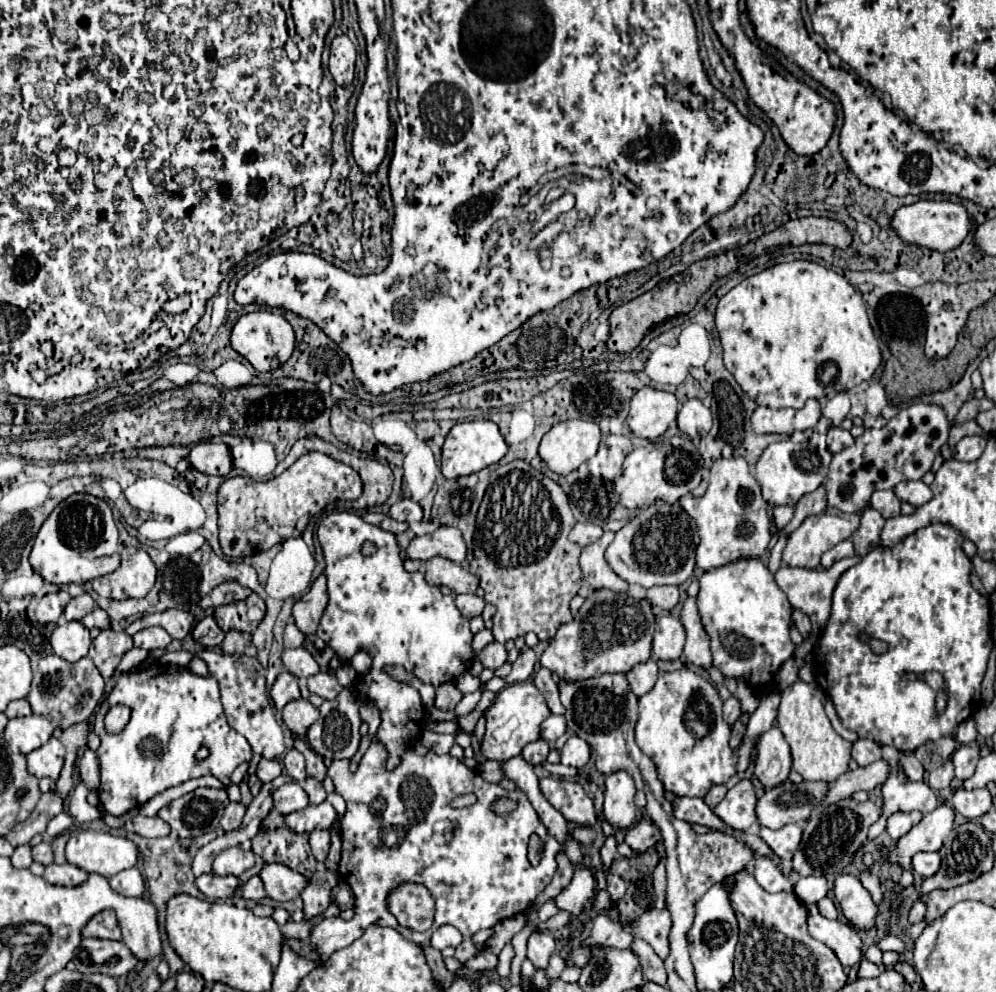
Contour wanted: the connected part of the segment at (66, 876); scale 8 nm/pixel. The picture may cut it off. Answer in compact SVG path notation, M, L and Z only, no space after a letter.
M50 863L50 865L46 865L46 871L42 877L52 885L72 887L72 885L80 885L88 877L88 873L78 869L76 865L70 865L70 863L64 863L64 865Z

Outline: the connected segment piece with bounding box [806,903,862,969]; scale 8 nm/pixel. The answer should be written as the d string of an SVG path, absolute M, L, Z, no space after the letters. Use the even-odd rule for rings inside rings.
M806 903L806 907L808 907L810 935L814 939L822 941L824 945L828 945L846 969L858 965L862 959L862 939L860 939L858 931L854 927L850 927L848 923L824 919L818 913L816 905Z

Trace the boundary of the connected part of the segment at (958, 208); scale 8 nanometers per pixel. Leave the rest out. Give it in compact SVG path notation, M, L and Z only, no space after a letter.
M918 201L906 207L900 207L894 217L892 217L892 227L898 231L898 235L912 245L922 245L934 251L950 251L956 249L966 235L972 229L972 219L962 203L952 203L952 201Z

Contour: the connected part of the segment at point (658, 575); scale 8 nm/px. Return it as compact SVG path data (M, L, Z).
M654 501L650 507L640 509L620 531L616 531L614 541L606 549L606 561L612 567L612 571L630 585L640 585L644 589L656 585L682 585L694 573L698 543L700 543L698 525L678 503L670 505L664 501Z

